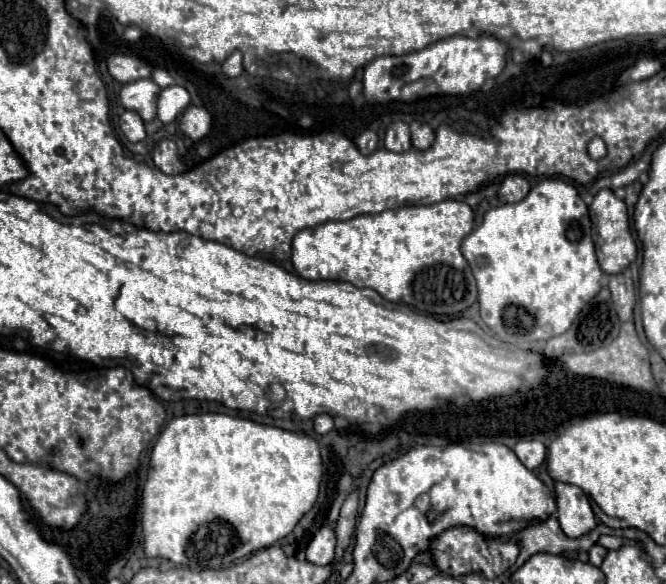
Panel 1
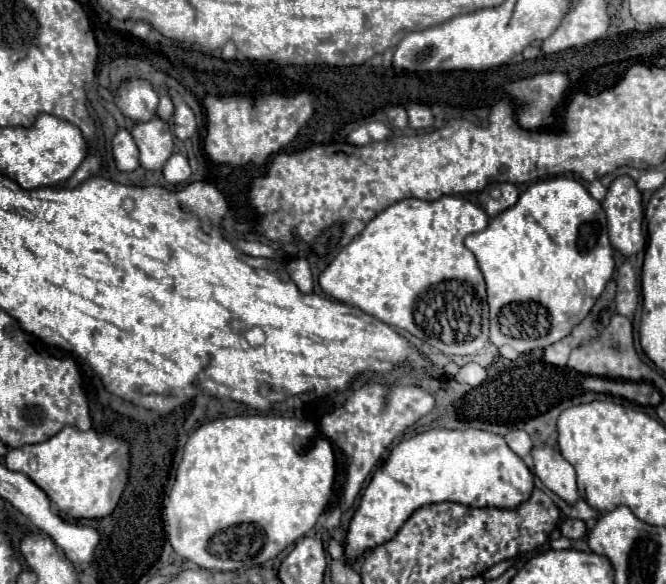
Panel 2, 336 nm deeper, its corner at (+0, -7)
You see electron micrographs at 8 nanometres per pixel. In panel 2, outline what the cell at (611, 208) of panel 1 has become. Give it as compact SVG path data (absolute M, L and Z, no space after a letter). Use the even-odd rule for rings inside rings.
M619 176L611 182L607 196L603 200L603 210L607 214L609 242L623 256L633 256L645 248L643 238L643 206L641 192L635 180L629 176Z

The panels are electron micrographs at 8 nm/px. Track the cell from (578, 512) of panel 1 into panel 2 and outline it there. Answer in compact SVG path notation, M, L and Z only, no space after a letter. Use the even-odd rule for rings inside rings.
M543 446L543 448L533 448L533 472L541 478L541 482L555 492L561 500L565 500L569 506L573 506L579 500L579 490L577 490L577 478L575 470L565 458L561 458L559 450Z

